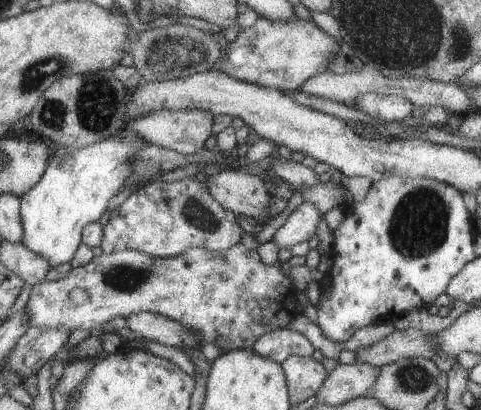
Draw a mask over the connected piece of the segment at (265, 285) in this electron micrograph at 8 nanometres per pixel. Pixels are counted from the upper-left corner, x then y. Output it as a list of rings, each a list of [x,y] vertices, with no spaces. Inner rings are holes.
[[[234,244],[225,251],[190,248],[173,257],[148,256],[124,249],[92,257],[84,266],[71,268],[64,278],[33,284],[24,305],[28,326],[90,331],[114,317],[128,318],[140,312],[154,312],[198,332],[203,343],[214,342],[223,352],[250,349],[254,340],[270,330],[285,328],[302,306],[294,298],[292,284],[280,266],[264,266],[256,249]]]

